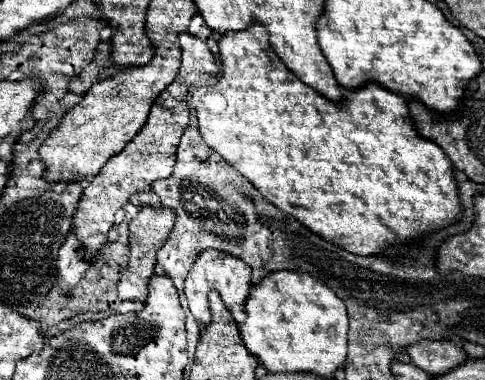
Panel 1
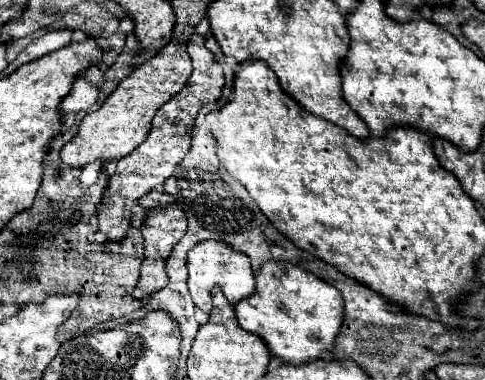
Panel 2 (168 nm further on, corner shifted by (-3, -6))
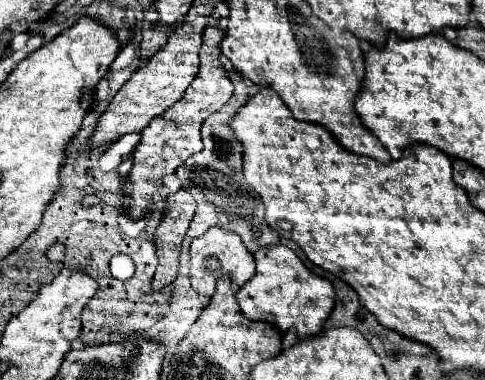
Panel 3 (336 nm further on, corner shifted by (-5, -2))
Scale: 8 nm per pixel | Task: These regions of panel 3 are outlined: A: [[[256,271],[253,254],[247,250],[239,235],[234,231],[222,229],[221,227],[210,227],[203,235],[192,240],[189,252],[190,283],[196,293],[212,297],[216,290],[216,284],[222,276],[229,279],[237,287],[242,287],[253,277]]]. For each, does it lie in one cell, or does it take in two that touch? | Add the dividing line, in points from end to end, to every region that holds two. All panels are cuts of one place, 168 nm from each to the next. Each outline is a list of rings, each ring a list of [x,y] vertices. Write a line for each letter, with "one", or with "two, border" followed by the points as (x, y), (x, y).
A: one

